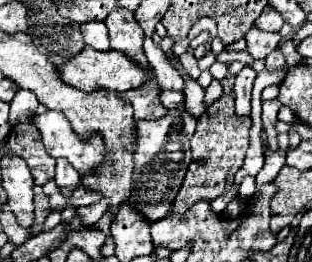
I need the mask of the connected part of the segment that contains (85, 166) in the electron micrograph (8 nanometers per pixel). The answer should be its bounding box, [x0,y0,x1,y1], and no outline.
[34,111,106,175]

